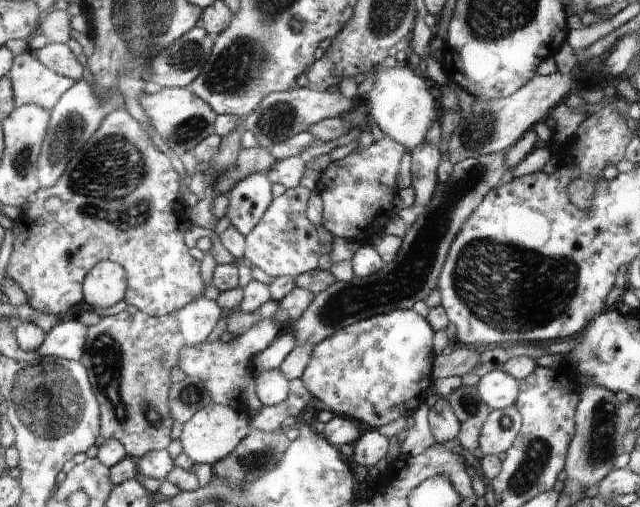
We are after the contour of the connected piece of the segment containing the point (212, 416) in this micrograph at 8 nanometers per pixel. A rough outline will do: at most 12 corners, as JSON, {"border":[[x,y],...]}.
{"border":[[210,402],[183,423],[195,464],[222,461],[251,434],[251,417]]}

